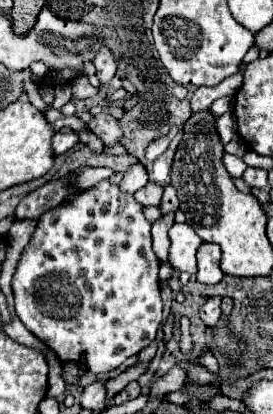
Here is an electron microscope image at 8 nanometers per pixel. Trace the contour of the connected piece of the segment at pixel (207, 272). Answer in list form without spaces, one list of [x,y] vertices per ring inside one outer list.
[[[202,244],[198,248],[198,274],[196,280],[202,284],[218,284],[222,280],[220,270],[220,246],[218,244]]]

